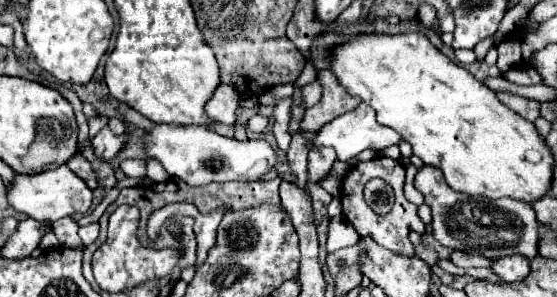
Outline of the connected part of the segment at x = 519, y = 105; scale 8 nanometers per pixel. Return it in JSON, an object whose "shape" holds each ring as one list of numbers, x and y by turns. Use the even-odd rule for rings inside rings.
{"shape":[[496,91,496,97,526,121,536,121,540,117,540,101,526,99,520,95,512,95,508,91]]}

